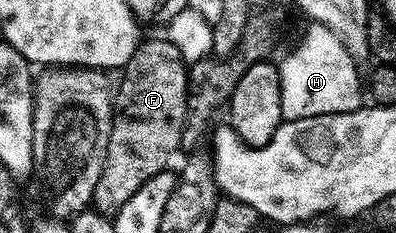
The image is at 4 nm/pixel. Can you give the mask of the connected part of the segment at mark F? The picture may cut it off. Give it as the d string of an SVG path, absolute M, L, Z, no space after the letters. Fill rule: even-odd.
M166 38L144 39L126 64L123 81L113 96L107 157L91 195L93 208L101 215L116 216L149 178L170 165L171 155L180 151L181 134L187 125L187 69L181 50Z

